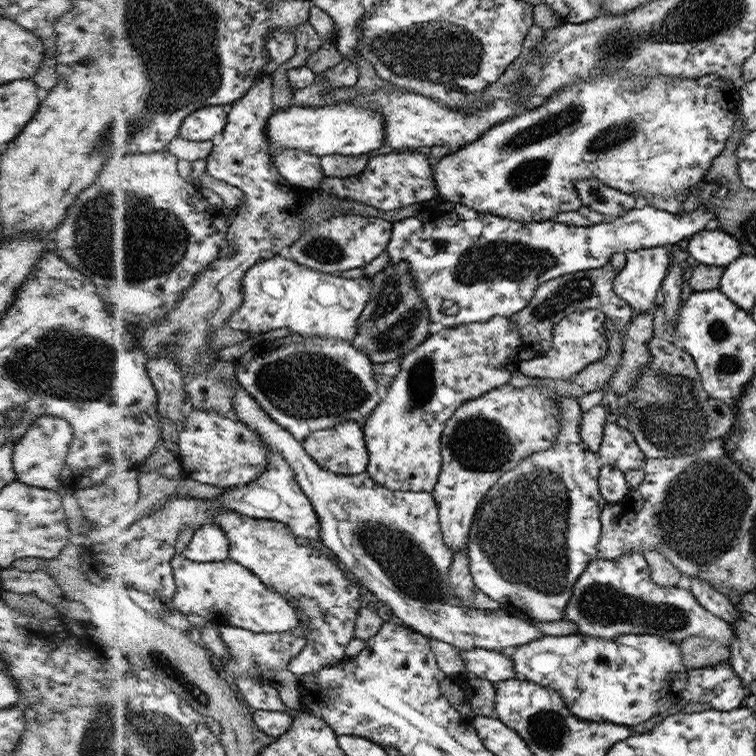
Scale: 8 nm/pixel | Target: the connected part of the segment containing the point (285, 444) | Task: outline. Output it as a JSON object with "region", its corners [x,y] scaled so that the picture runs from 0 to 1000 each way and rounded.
{"region":[[[311,497],[306,499],[308,499],[307,503],[294,505],[299,505],[299,508],[303,508],[307,512],[307,516],[311,516],[311,541],[317,549],[315,556],[323,557],[328,561],[328,563],[333,565],[337,570],[341,570],[352,586],[356,586],[362,595],[370,597],[388,614],[394,638],[398,640],[398,644],[405,649],[405,653],[409,655],[410,661],[419,672],[419,679],[422,680],[422,685],[426,692],[425,714],[427,714],[429,720],[437,725],[452,741],[452,743],[458,746],[462,754],[472,762],[476,767],[476,775],[484,778],[484,780],[489,780],[489,783],[505,795],[509,802],[513,802],[520,808],[521,815],[532,820],[537,829],[552,835],[569,845],[591,849],[593,852],[602,854],[602,857],[607,861],[622,861],[624,858],[635,857],[665,862],[671,857],[696,853],[700,852],[700,849],[710,848],[713,844],[720,841],[718,836],[712,833],[709,825],[702,824],[701,821],[689,820],[688,817],[681,817],[679,813],[673,813],[671,810],[667,810],[667,807],[632,807],[632,804],[614,804],[614,802],[608,799],[608,794],[603,791],[601,780],[595,778],[595,754],[598,753],[601,728],[595,726],[595,722],[590,720],[589,710],[583,705],[582,672],[578,669],[578,663],[573,657],[571,652],[516,648],[515,646],[505,643],[504,639],[495,638],[495,634],[489,632],[485,623],[479,627],[458,628],[447,627],[446,624],[439,624],[438,622],[431,622],[411,601],[407,601],[401,583],[394,582],[386,571],[378,569],[369,558],[365,558],[365,556],[362,556],[362,553],[360,553],[360,550],[357,550],[357,548],[347,540],[347,536],[339,529],[339,526],[336,526],[331,519],[327,517],[328,515],[320,511]]]}

